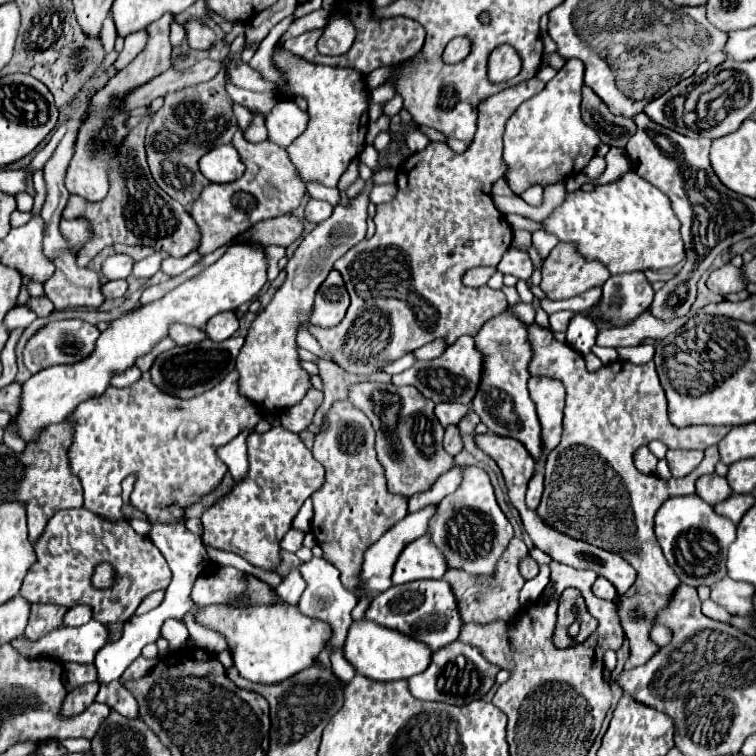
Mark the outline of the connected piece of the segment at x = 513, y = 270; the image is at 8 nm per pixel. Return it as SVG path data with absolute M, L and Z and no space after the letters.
M508 248L496 268L502 274L512 274L522 280L528 280L532 276L532 262L530 262L528 254L522 250L516 250L516 248Z

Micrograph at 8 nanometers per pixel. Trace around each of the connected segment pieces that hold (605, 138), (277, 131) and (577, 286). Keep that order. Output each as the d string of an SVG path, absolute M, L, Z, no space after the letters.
M588 86L582 88L582 118L598 132L600 140L608 146L624 148L632 132L636 132L634 118L614 116Z
M280 100L266 118L270 142L288 148L308 126L308 112L300 110L294 100Z
M556 244L542 266L540 288L552 300L578 296L590 288L602 286L610 278L604 264L588 262L576 252L576 244Z

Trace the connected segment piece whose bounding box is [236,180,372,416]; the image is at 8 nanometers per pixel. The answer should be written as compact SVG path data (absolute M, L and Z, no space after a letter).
M372 180L366 182L366 190L352 200L350 208L336 206L332 216L320 222L308 236L302 238L298 250L288 260L286 280L270 300L270 304L258 312L248 328L240 356L236 358L236 370L240 374L238 388L240 394L252 400L262 416L276 416L286 408L298 404L306 392L312 388L310 374L300 366L296 334L300 326L310 324L314 296L320 284L330 274L334 262L344 256L352 246L356 246L366 236L366 208L368 192L372 190Z

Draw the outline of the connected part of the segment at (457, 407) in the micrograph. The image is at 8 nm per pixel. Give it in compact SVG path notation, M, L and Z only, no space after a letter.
M452 402L452 404L436 404L434 414L440 420L440 424L446 428L450 424L458 424L466 416L468 410L470 410L468 406L458 404L458 402Z

